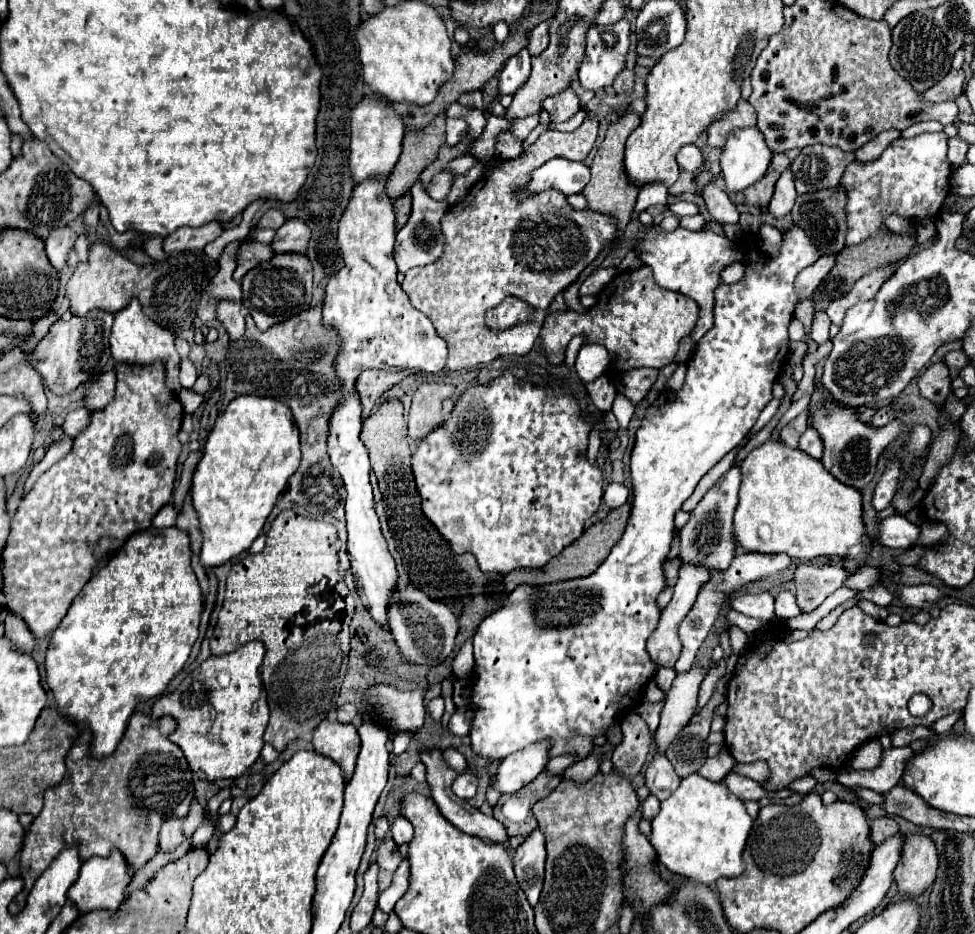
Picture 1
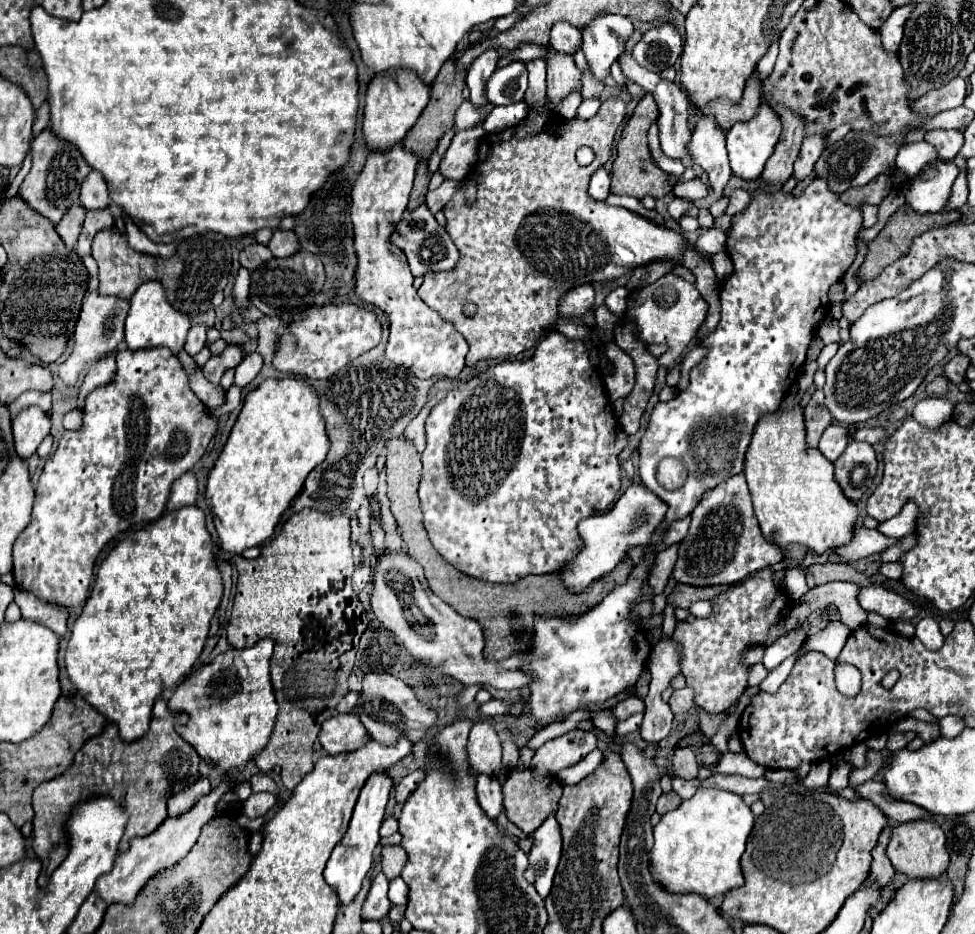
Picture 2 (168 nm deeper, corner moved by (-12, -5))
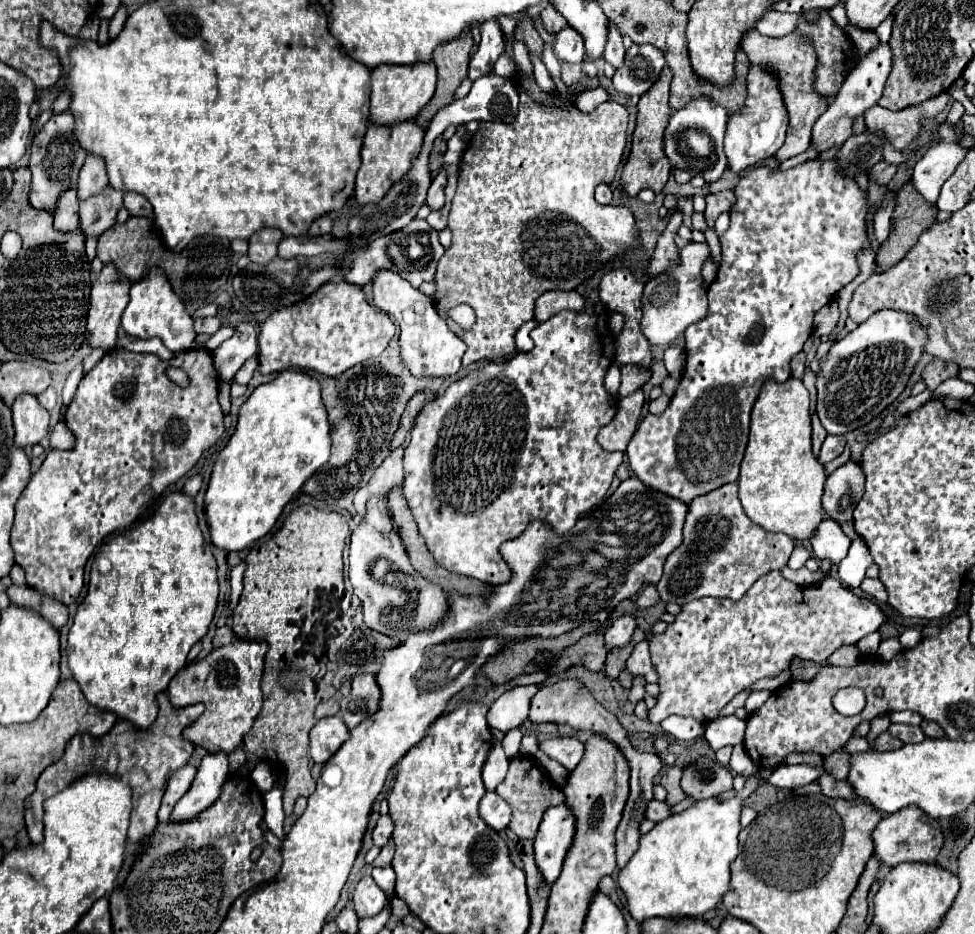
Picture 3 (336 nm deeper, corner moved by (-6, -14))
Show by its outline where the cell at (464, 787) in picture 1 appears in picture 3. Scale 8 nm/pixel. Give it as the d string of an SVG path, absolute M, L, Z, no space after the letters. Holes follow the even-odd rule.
M486 792L480 802L480 816L482 820L494 828L494 830L504 830L510 822L510 806L506 800L502 800L496 792Z

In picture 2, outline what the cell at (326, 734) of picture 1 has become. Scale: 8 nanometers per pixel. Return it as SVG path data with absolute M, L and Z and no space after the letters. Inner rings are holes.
M338 713L322 723L318 739L330 755L338 755L366 745L366 741L370 741L370 735L354 713Z

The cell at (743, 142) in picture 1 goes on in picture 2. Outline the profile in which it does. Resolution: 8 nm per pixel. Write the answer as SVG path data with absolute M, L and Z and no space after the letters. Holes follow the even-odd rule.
M760 103L758 113L748 119L748 121L738 121L728 133L726 133L726 143L728 143L728 159L730 159L730 167L732 171L742 177L742 179L756 179L760 177L766 159L774 153L774 145L780 137L782 131L782 123L780 117L776 115L774 109L770 109L768 103Z

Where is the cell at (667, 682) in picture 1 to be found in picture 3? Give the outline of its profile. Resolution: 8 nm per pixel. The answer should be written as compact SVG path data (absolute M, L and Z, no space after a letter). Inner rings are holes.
M642 640L636 644L636 648L632 650L630 658L626 660L626 670L630 674L642 674L650 684L656 684L658 682L658 674L654 672L652 668L652 662L650 662L650 652L648 652L648 642Z

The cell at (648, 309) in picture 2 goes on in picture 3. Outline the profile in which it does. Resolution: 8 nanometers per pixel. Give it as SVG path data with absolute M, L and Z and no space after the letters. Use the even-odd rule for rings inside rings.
M690 242L680 250L680 266L672 268L664 274L660 274L656 280L648 282L642 292L642 334L652 346L668 346L672 344L680 334L686 332L686 328L708 314L708 300L706 290L702 290L702 264L710 256L710 250L706 244Z

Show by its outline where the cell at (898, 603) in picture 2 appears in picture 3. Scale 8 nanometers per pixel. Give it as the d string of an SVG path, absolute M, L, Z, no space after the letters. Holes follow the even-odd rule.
M770 572L758 578L754 586L740 598L702 598L682 606L682 612L672 624L668 624L664 634L650 640L650 654L660 676L660 696L652 710L648 710L648 722L660 724L666 716L690 716L700 724L718 718L720 710L744 688L752 686L756 680L766 676L776 676L780 670L788 668L792 658L814 660L818 664L826 662L830 654L844 646L856 644L862 636L876 632L886 622L886 614L868 598L860 598L846 590L842 582L826 578L812 586L798 586L780 576L780 572Z

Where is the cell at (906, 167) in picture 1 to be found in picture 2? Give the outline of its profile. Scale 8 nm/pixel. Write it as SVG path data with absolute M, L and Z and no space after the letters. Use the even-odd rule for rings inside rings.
M918 141L918 143L906 143L902 145L902 149L898 151L896 157L896 167L904 169L904 173L908 177L916 177L916 173L920 173L928 163L936 161L938 153L934 151L932 145L928 145L926 141Z

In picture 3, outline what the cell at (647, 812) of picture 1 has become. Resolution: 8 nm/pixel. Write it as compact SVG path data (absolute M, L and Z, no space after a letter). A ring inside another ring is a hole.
M652 800L652 802L648 804L648 808L646 808L646 818L652 820L652 822L662 822L662 820L668 818L670 814L672 814L672 806L670 806L666 800L662 800L662 802Z

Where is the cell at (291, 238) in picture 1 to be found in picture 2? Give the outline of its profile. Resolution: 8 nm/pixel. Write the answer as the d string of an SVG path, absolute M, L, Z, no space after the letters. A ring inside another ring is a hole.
M274 229L272 239L268 243L268 249L272 251L274 257L288 257L300 249L300 243L294 235L294 231L284 231L284 229Z

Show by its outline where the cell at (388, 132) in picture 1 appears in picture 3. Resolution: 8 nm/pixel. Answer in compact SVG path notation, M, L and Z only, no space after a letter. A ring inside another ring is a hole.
M434 62L414 66L376 66L370 80L370 122L378 126L396 126L414 120L430 102L436 90L436 68Z

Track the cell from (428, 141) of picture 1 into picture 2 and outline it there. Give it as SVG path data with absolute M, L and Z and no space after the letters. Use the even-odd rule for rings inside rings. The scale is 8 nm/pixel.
M456 55L450 57L450 59L442 65L442 69L440 69L436 81L432 83L430 103L426 105L426 109L422 111L422 115L418 117L418 121L414 123L414 127L408 131L408 137L404 137L406 149L412 151L412 153L418 153L420 157L430 157L430 155L434 153L434 149L436 149L440 137L442 137L450 127L454 127L454 115L456 115L456 109L460 107L460 103L464 101L464 99L462 99L462 89L464 89L464 85L466 85L464 73L460 73L456 67L458 67L458 57L456 57Z

